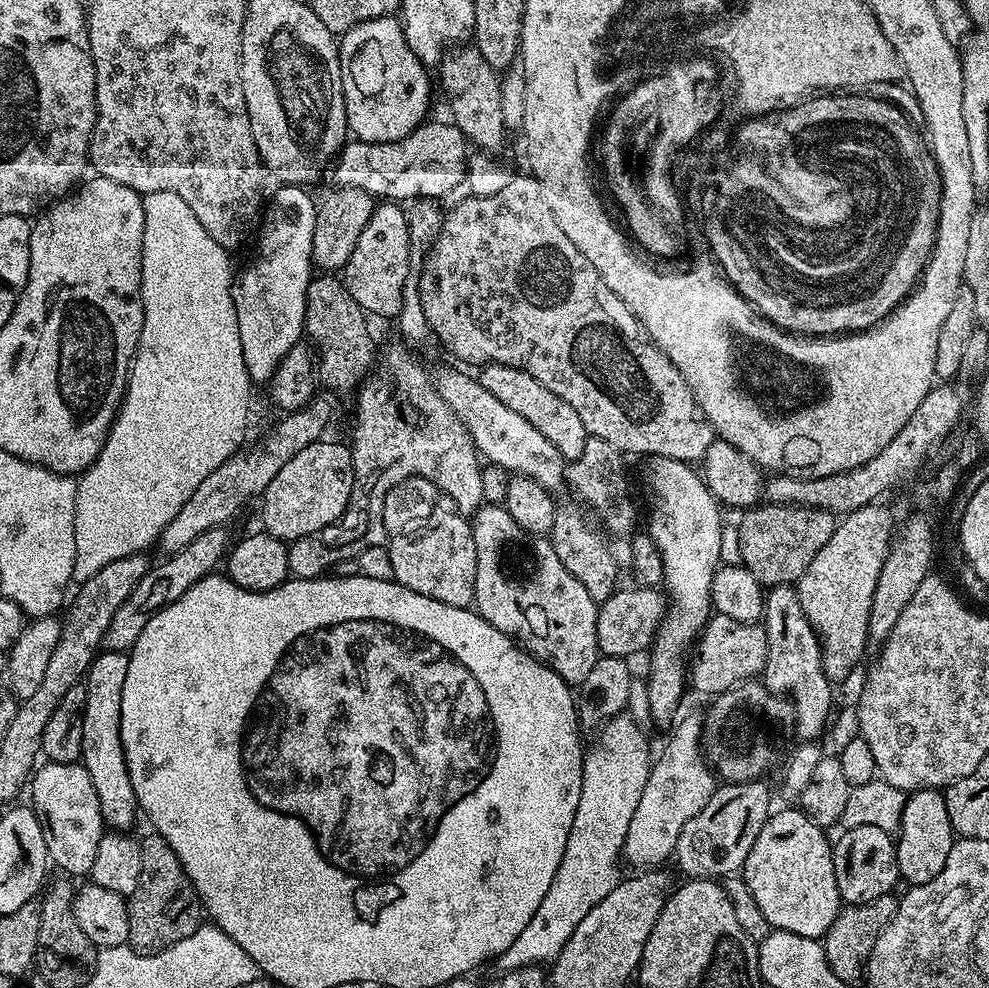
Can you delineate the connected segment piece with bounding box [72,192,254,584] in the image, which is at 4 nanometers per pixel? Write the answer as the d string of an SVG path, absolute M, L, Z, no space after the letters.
M149 192L143 197L144 201L144 233L142 234L142 282L140 283L140 301L144 307L142 334L136 347L136 357L132 360L132 369L128 371L128 386L124 390L124 399L108 432L107 440L99 452L98 458L91 466L81 473L76 486L75 500L75 556L73 581L81 584L98 574L104 566L118 558L143 553L151 543L160 537L162 530L173 521L174 514L186 506L190 494L198 490L199 484L209 474L214 474L226 458L237 455L245 443L244 435L248 432L248 399L252 396L253 381L246 370L246 362L242 358L242 342L238 338L238 318L236 307L232 301L232 286L234 271L228 261L229 249L218 246L210 234L206 234L206 226L194 218L194 210L178 198L173 192Z

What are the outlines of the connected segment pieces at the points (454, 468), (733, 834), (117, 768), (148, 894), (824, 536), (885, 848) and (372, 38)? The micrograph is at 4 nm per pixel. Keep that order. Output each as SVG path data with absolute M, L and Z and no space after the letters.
M406 349L383 353L382 363L360 385L356 398L356 429L350 439L354 462L350 508L352 520L364 531L368 544L381 543L385 535L383 504L388 492L412 476L429 479L456 503L455 511L461 514L475 514L482 507L482 460L474 442L438 394L430 372L428 376Z
M763 779L742 782L741 784L721 783L716 789L716 793L682 826L682 834L678 834L678 842L674 853L674 861L685 872L685 877L698 880L710 880L713 878L727 878L739 873L746 862L746 854L750 854L750 846L754 846L754 838L762 830L770 813L773 811L772 796L768 793L768 788L764 785Z
M101 651L89 666L84 684L86 706L82 714L82 763L90 774L90 782L94 782L105 825L112 830L131 829L138 817L134 782L130 782L130 770L126 766L122 746L122 686L126 682L127 669L128 652Z
M155 830L140 840L142 854L142 875L138 878L138 887L134 894L127 897L129 914L129 938L127 945L142 956L153 956L166 950L182 938L190 938L194 930L205 923L206 913L200 902L200 895L190 882L178 854L170 850L170 842L162 838Z
M767 502L747 509L741 516L744 517L735 525L738 547L741 551L740 563L746 570L750 570L750 574L754 574L754 578L758 578L758 582L764 585L765 589L777 588L780 584L795 585L800 575L806 570L806 566L814 562L814 554L818 554L818 550L822 550L822 546L830 542L830 534L834 534L838 523L837 517L826 510Z
M854 826L841 833L832 844L834 882L838 882L841 901L844 904L865 904L889 895L896 880L901 879L895 839L886 830L878 830L878 826Z
M383 16L374 18L370 22L362 22L354 26L348 32L339 37L338 47L340 50L340 73L342 74L342 86L344 87L344 105L346 106L346 118L348 119L348 131L357 140L364 140L366 143L386 143L406 138L420 124L424 123L428 115L428 103L432 100L432 80L428 77L429 69L416 57L414 50L406 42L403 23L396 16Z

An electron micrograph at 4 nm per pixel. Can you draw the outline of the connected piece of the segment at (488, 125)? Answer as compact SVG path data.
M475 46L464 47L457 47L443 61L440 68L444 90L448 94L448 104L452 107L450 120L460 128L469 145L477 144L481 153L496 154L504 144L504 136L506 137L506 129L502 122L500 80L497 71L486 62L486 58L482 58Z

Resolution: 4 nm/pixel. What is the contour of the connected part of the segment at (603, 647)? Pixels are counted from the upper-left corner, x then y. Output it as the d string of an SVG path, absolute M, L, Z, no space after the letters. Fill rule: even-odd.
M656 586L617 587L610 598L599 601L596 613L598 622L598 646L601 656L623 656L633 658L639 652L647 653L656 639L656 632L664 615L668 613L665 593Z

